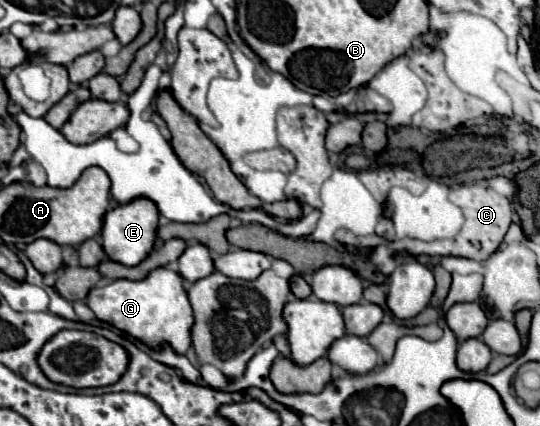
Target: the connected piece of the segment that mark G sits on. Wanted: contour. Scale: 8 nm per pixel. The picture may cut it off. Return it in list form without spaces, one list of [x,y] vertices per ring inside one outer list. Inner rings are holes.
[[[160,267],[150,271],[148,277],[142,281],[118,279],[104,287],[94,287],[86,297],[86,303],[94,311],[96,319],[114,325],[116,329],[132,335],[148,347],[160,347],[162,343],[170,343],[170,347],[174,347],[178,355],[184,355],[192,345],[190,327],[194,317],[182,283],[184,281],[176,271]]]

